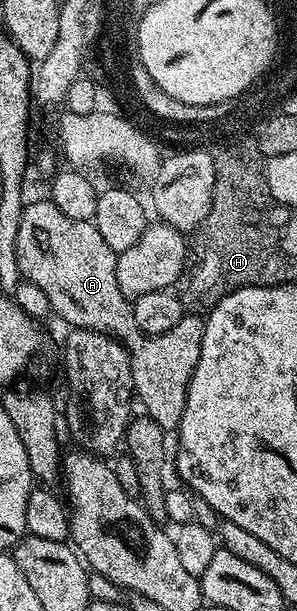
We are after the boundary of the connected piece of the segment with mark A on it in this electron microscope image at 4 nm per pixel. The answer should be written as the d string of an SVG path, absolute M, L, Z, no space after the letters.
M51 199L42 202L34 203L33 205L24 206L24 214L22 215L22 223L18 227L18 243L16 244L16 258L18 259L18 267L20 268L21 278L30 283L34 283L43 293L46 294L46 299L50 299L50 307L53 314L58 318L61 317L65 321L65 326L73 329L89 329L90 331L102 331L106 335L116 338L126 347L126 351L130 355L130 367L132 368L132 388L134 397L137 402L144 404L143 412L150 419L154 419L154 423L158 423L158 427L162 427L165 431L179 430L182 423L182 411L186 411L186 395L190 387L190 379L194 375L194 371L198 367L198 359L202 355L202 339L204 338L204 323L203 316L186 315L174 327L170 327L170 331L166 331L158 337L150 337L145 335L138 327L138 323L132 314L133 302L122 295L122 287L118 287L118 271L116 270L117 254L110 251L110 247L106 244L106 239L102 239L102 235L98 235L95 224L82 219L69 219L67 215L62 215L62 211L58 211L58 207L54 207Z

